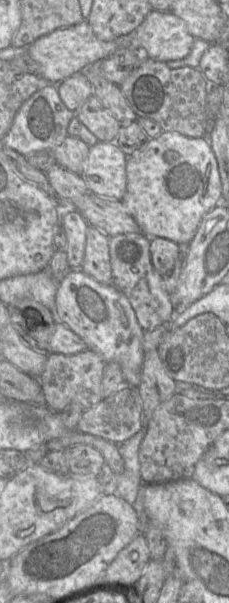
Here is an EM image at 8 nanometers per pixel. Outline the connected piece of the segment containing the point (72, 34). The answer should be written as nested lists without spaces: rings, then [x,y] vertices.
[[[88,20],[56,29],[53,32],[39,37],[27,47],[27,53],[39,66],[39,77],[43,83],[57,85],[66,78],[80,72],[85,66],[98,60],[103,60],[115,53],[125,42],[125,39],[102,41],[98,39]]]

